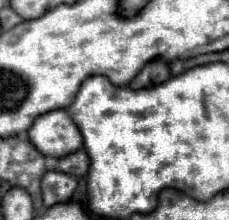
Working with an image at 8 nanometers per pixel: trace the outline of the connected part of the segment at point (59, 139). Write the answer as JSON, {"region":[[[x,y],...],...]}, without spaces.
{"region":[[[65,109],[39,115],[27,131],[29,141],[47,157],[65,157],[83,145],[83,137]]]}

